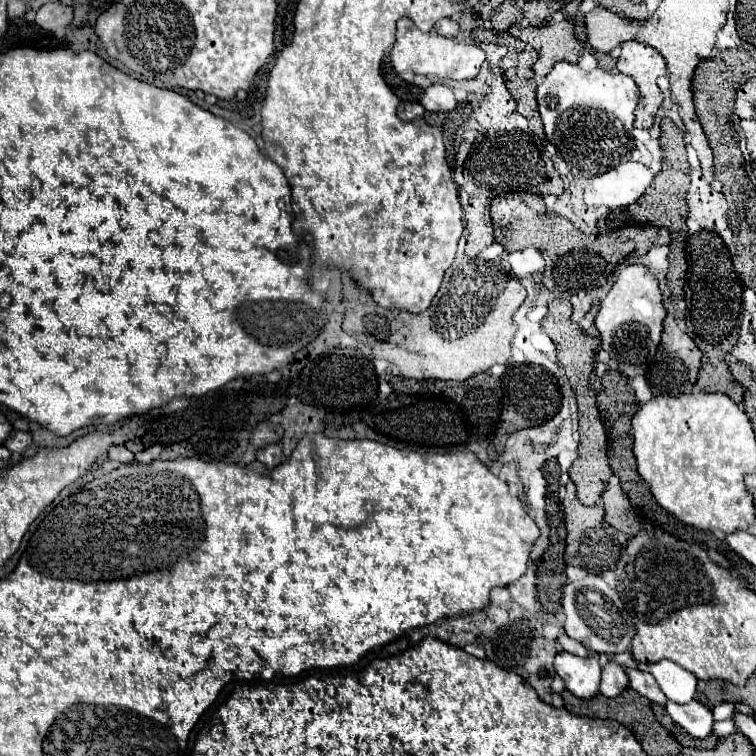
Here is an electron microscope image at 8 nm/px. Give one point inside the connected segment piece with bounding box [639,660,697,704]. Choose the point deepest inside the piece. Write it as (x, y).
(669, 676)

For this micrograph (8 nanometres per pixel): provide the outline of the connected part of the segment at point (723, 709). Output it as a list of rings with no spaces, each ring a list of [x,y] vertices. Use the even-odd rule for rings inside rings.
[[[719,704],[713,708],[715,720],[727,720],[727,718],[733,718],[735,714],[737,714],[737,708],[733,704]]]

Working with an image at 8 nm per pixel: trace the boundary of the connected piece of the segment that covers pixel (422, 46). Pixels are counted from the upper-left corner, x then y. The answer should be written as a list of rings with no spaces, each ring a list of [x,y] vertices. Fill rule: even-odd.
[[[401,18],[397,22],[397,42],[391,50],[391,62],[393,68],[401,74],[405,70],[411,70],[415,74],[423,76],[437,76],[437,78],[449,78],[449,80],[469,80],[479,74],[479,68],[485,60],[485,52],[475,44],[455,44],[453,40],[421,32],[409,18]]]

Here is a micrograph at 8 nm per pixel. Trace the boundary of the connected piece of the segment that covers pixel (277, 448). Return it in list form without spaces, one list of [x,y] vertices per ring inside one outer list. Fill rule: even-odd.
[[[269,444],[261,450],[257,450],[257,460],[261,464],[265,464],[267,468],[275,468],[283,462],[283,450],[281,450],[281,444]]]

